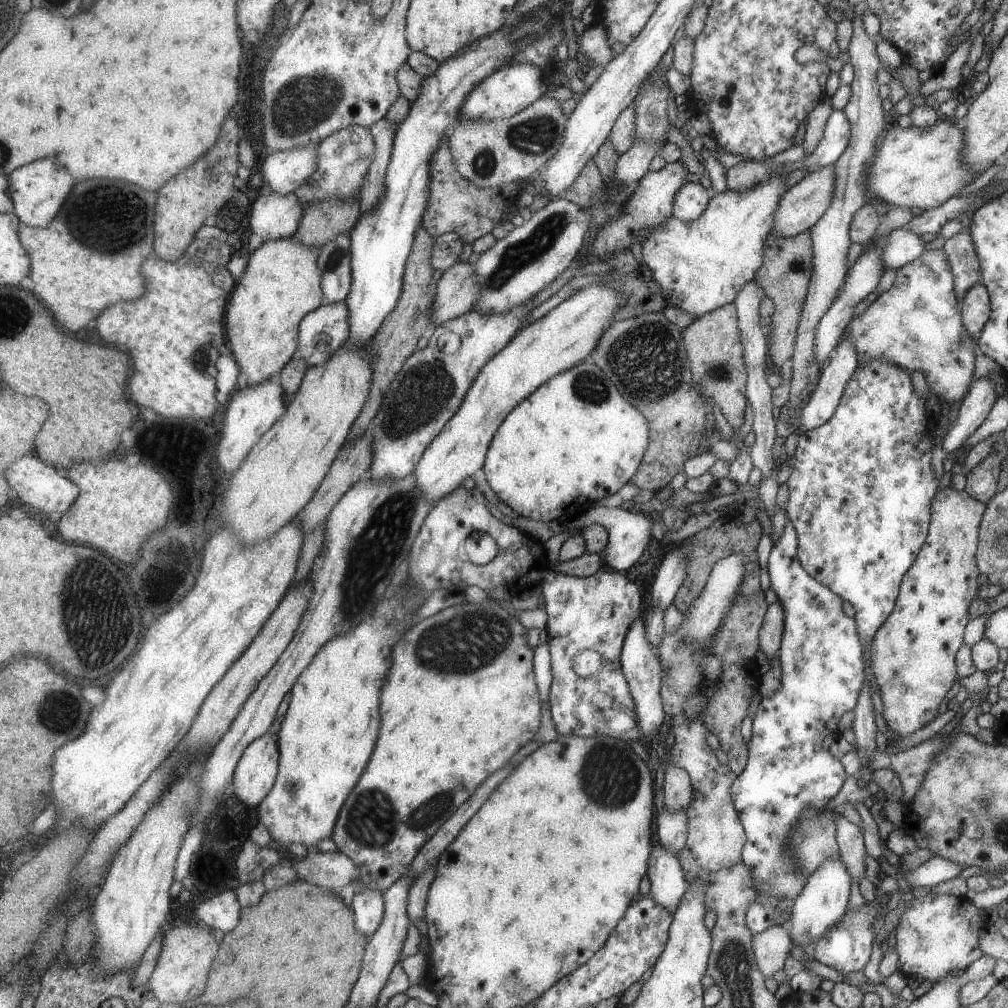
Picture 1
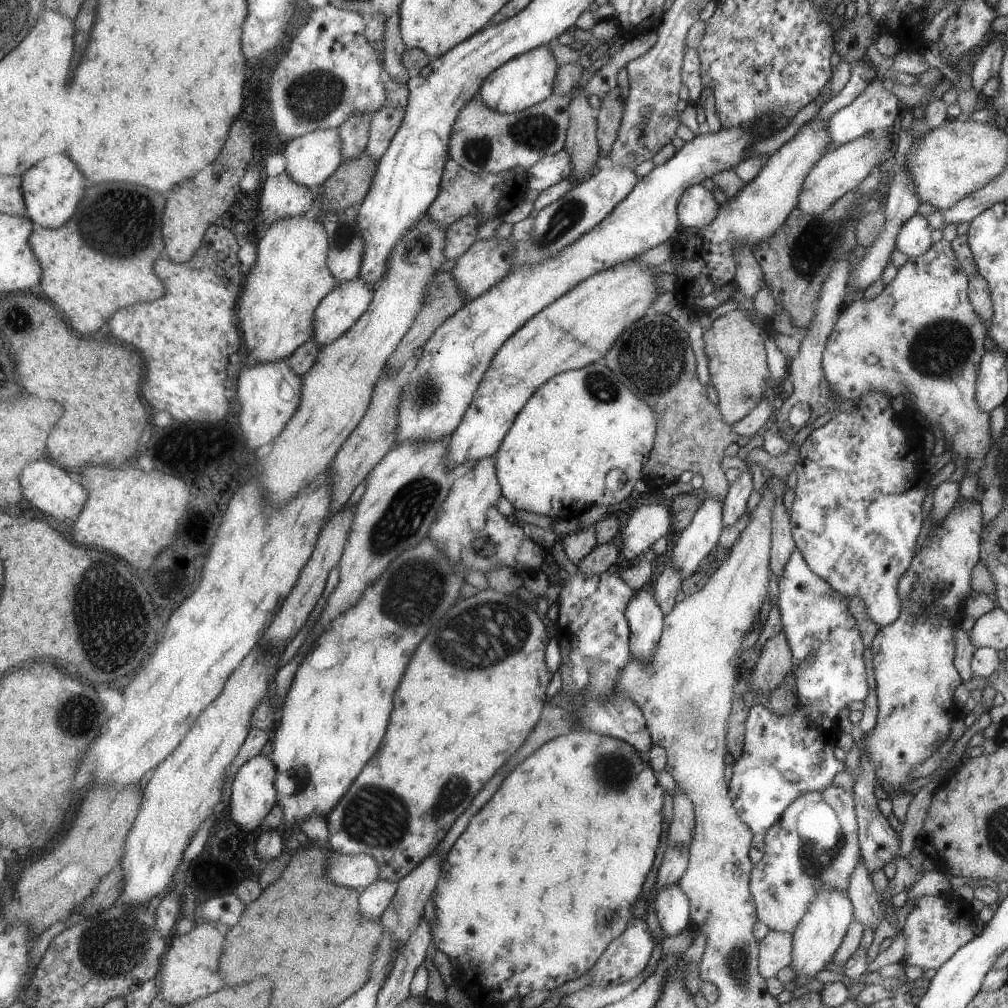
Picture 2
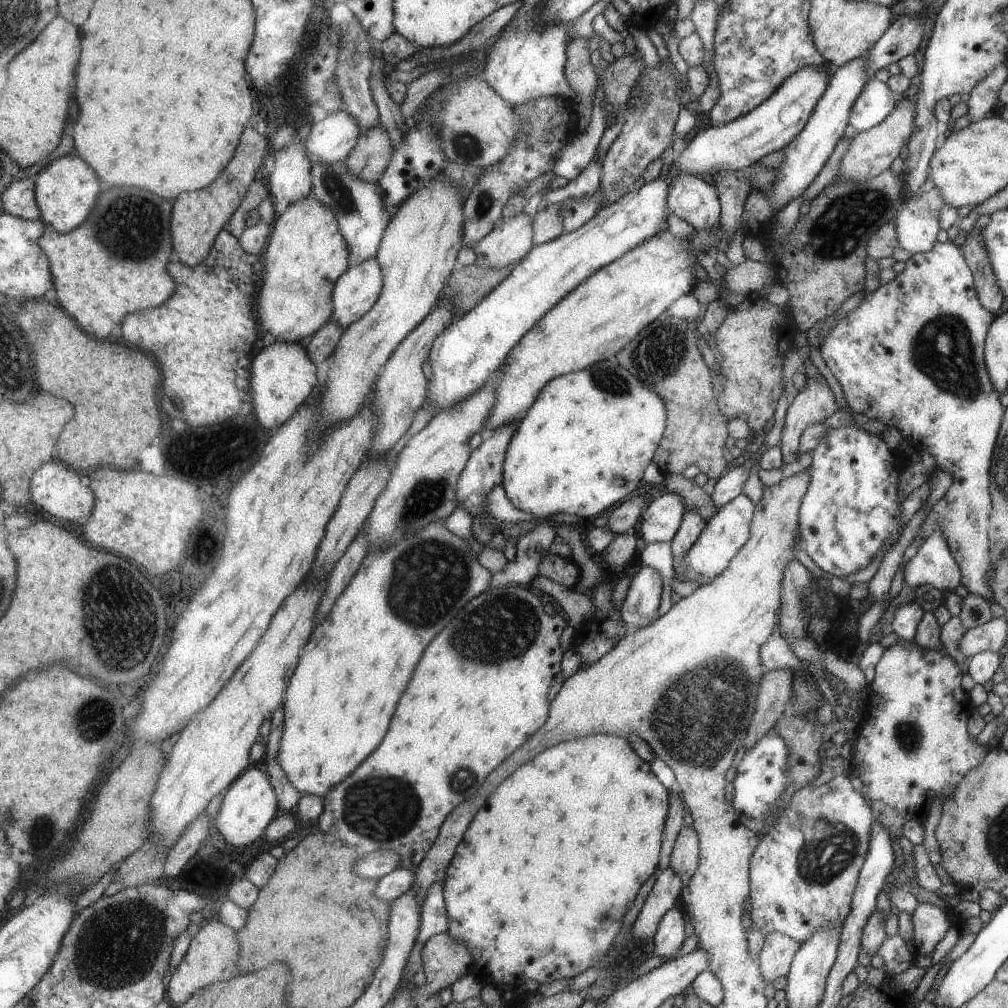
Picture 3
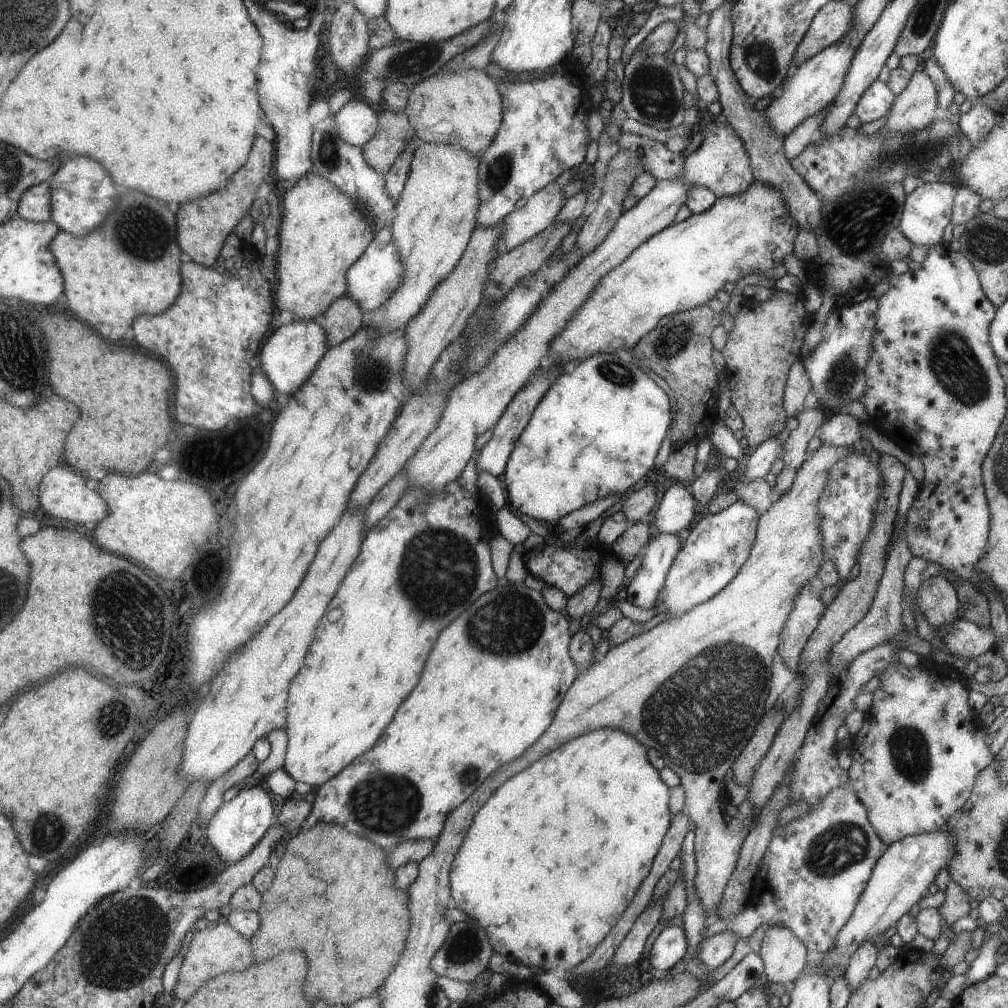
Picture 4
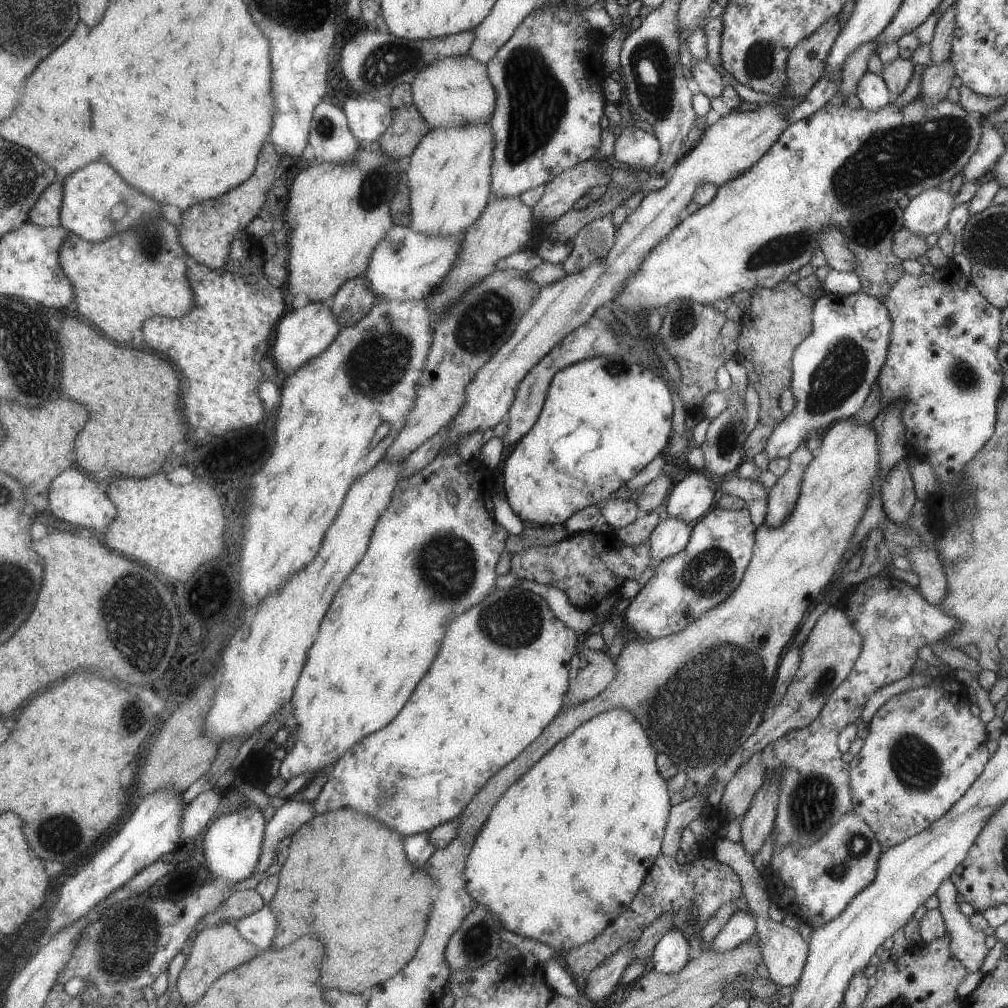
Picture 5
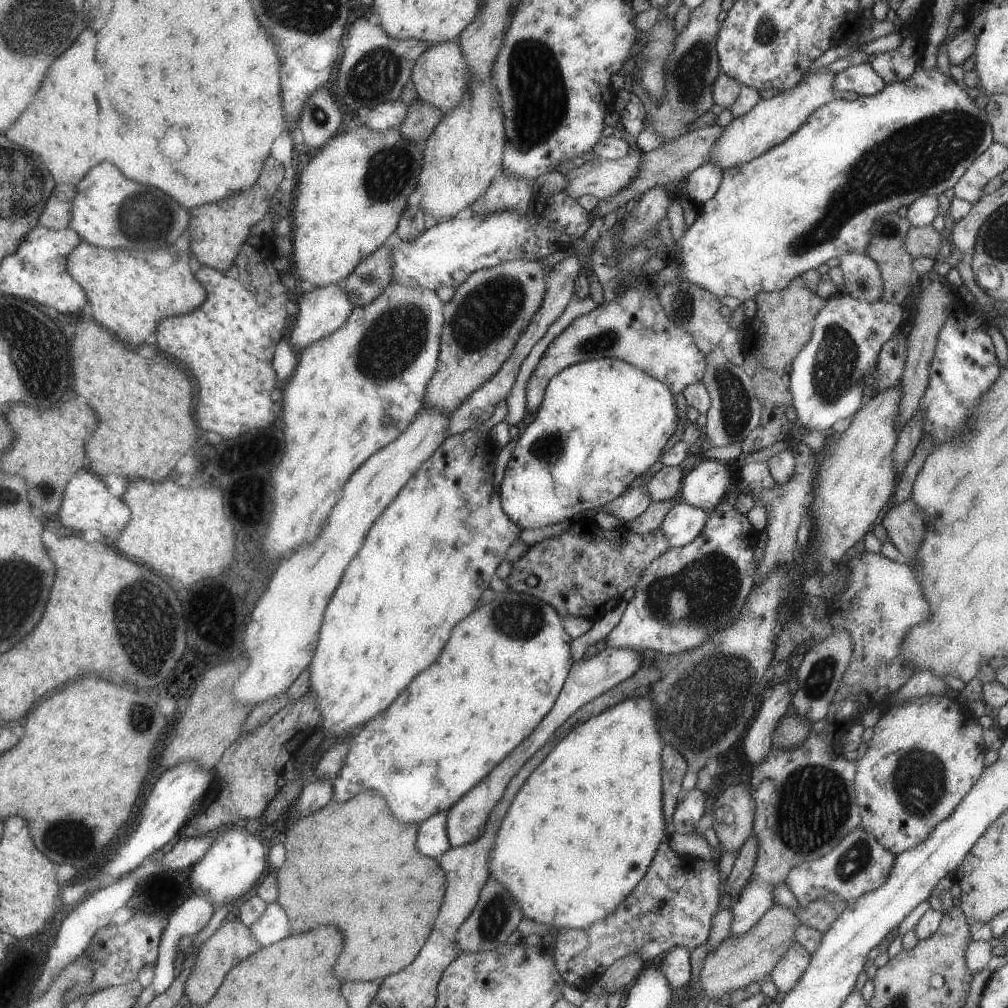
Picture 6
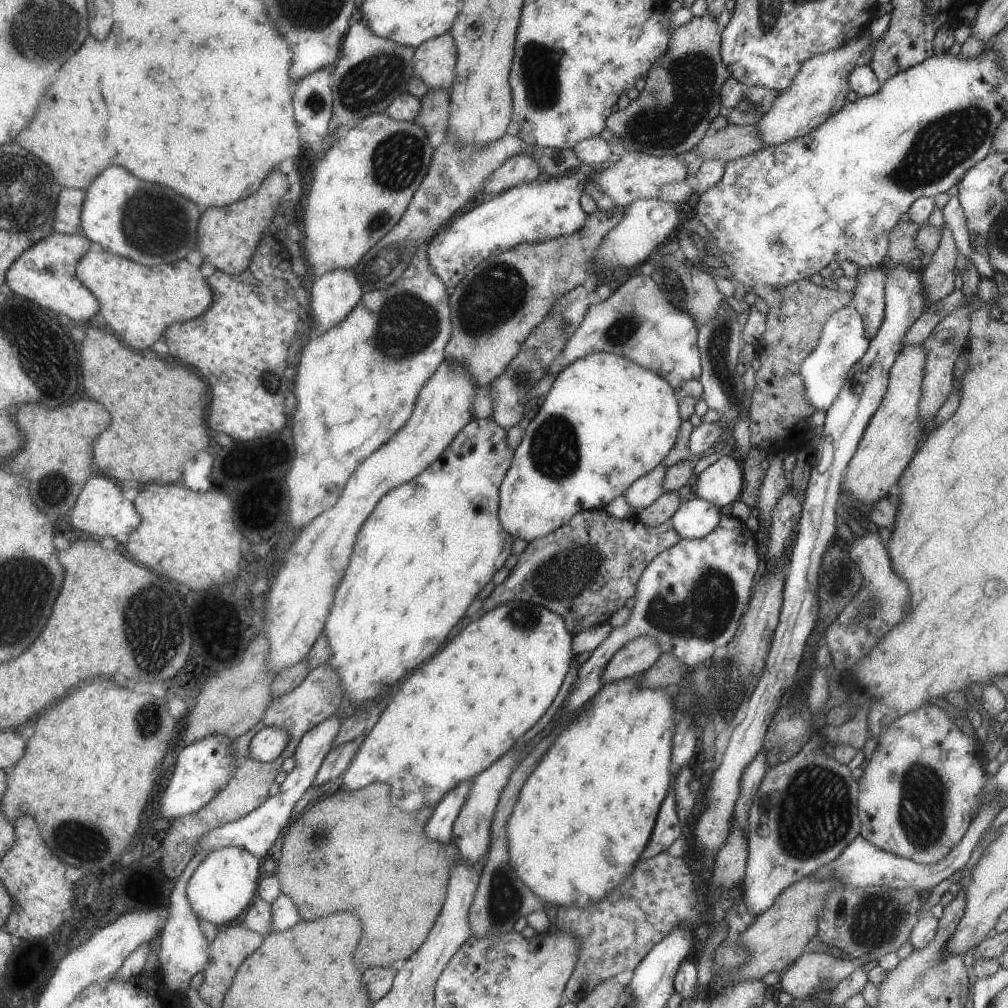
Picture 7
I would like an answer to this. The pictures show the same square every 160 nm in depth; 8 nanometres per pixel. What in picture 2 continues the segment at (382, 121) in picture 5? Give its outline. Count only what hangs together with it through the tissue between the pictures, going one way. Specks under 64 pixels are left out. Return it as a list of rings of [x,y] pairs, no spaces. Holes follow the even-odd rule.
[[[340,127],[317,129],[306,135],[291,140],[286,146],[283,156],[286,159],[286,170],[293,180],[309,185],[313,190],[319,190],[321,185],[343,164],[342,138]]]

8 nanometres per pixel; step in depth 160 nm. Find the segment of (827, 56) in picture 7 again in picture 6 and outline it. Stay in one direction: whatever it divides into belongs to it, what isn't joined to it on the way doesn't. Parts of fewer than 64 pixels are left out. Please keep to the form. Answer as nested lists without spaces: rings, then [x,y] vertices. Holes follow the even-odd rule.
[[[819,68],[815,72],[805,74],[805,80],[801,84],[772,94],[769,100],[761,99],[751,110],[735,116],[729,124],[723,126],[723,132],[719,132],[717,140],[713,140],[713,152],[711,152],[711,164],[715,164],[721,172],[727,168],[733,168],[737,164],[745,164],[757,156],[763,155],[772,147],[776,147],[783,140],[789,139],[801,124],[805,123],[817,108],[829,103],[829,100],[838,98],[839,95],[833,90],[833,76],[835,73],[827,68]]]

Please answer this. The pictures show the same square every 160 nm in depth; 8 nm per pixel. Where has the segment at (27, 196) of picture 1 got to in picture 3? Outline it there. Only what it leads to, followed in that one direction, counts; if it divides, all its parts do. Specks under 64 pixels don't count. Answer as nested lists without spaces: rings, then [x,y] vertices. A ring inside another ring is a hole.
[[[72,153],[49,164],[35,180],[37,202],[42,212],[41,220],[62,233],[75,230],[87,220],[106,188],[96,170],[82,156]]]

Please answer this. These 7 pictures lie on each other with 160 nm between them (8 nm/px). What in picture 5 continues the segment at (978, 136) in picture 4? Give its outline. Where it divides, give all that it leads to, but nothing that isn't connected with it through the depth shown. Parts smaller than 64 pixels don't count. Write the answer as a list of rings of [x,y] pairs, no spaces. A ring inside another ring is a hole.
[[[984,125],[977,151],[962,167],[963,182],[972,183],[988,175],[1006,150],[1005,140],[995,128]]]

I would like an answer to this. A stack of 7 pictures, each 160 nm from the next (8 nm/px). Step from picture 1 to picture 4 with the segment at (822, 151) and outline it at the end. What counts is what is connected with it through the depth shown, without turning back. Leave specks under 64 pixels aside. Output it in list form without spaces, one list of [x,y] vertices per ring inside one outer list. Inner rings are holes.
[[[878,79],[867,88],[856,104],[856,115],[861,123],[871,122],[887,114],[892,105],[894,94],[891,89]]]

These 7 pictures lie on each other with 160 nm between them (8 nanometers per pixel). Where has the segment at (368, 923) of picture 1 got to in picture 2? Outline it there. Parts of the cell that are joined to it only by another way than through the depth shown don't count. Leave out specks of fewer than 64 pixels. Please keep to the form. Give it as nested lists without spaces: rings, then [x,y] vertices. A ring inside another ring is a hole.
[[[377,879],[372,885],[363,890],[363,894],[360,896],[361,912],[365,916],[374,919],[381,918],[382,914],[393,902],[398,886],[399,883]]]

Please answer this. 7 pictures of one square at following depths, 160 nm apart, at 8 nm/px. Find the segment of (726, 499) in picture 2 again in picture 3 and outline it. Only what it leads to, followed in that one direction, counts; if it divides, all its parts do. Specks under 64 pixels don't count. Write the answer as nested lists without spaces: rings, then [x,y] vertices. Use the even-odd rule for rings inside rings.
[[[742,492],[715,510],[697,542],[686,552],[682,564],[685,581],[697,582],[699,588],[711,584],[716,576],[722,574],[736,552],[748,542],[749,525],[754,512],[755,505]]]

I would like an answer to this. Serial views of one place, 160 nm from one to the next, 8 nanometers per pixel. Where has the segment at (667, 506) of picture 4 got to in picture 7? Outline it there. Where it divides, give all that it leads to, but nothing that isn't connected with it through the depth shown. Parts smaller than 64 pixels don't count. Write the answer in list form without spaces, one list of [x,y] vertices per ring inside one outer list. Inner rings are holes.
[[[726,453],[715,460],[692,484],[697,497],[712,502],[717,508],[727,510],[737,500],[743,486],[742,467]]]

